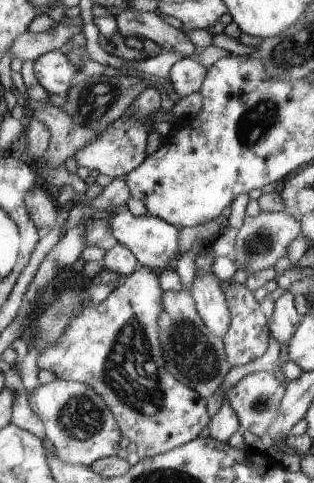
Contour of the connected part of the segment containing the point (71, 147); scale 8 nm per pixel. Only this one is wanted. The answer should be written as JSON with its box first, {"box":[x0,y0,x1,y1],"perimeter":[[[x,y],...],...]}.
{"box":[29,100,100,171],"perimeter":[[[29,100],[33,116],[41,120],[51,132],[49,147],[44,154],[47,171],[64,165],[66,158],[75,155],[84,145],[92,142],[100,133],[89,126],[79,125],[64,109],[50,105],[38,105]]]}

